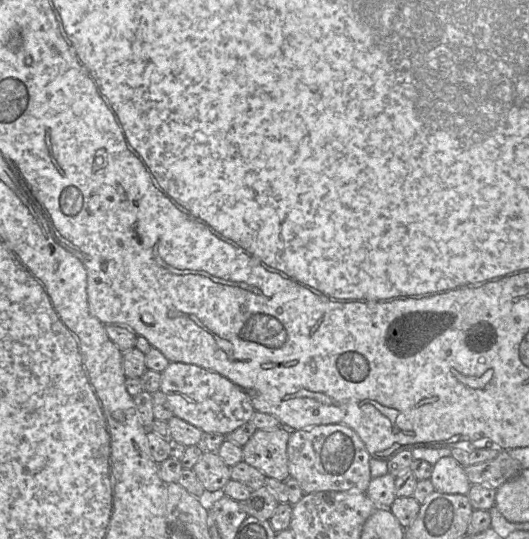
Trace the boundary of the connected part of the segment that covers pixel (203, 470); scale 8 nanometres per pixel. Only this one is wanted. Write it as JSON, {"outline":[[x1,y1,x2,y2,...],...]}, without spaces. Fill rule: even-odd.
{"outline":[[203,452,192,470,208,493,221,493,231,479,230,467,216,452]]}

